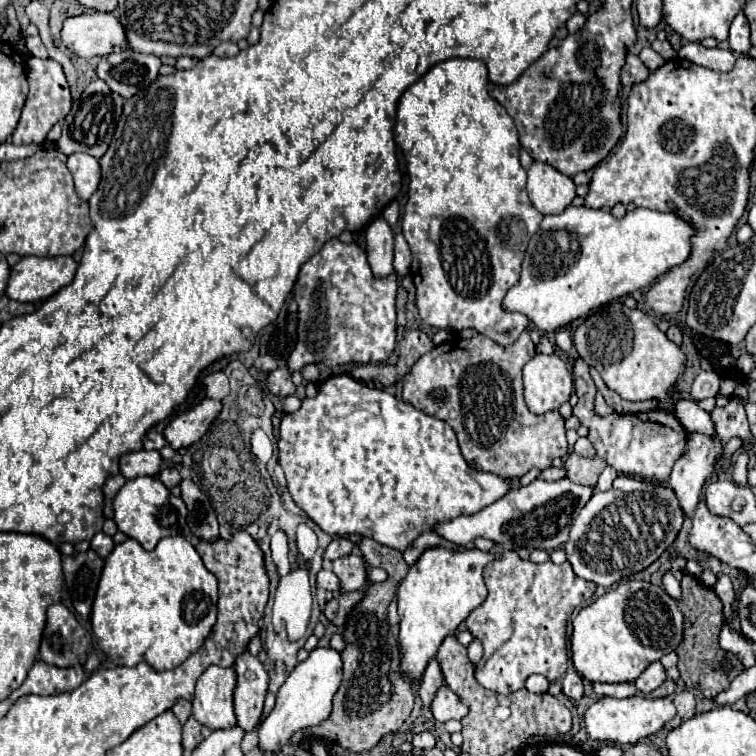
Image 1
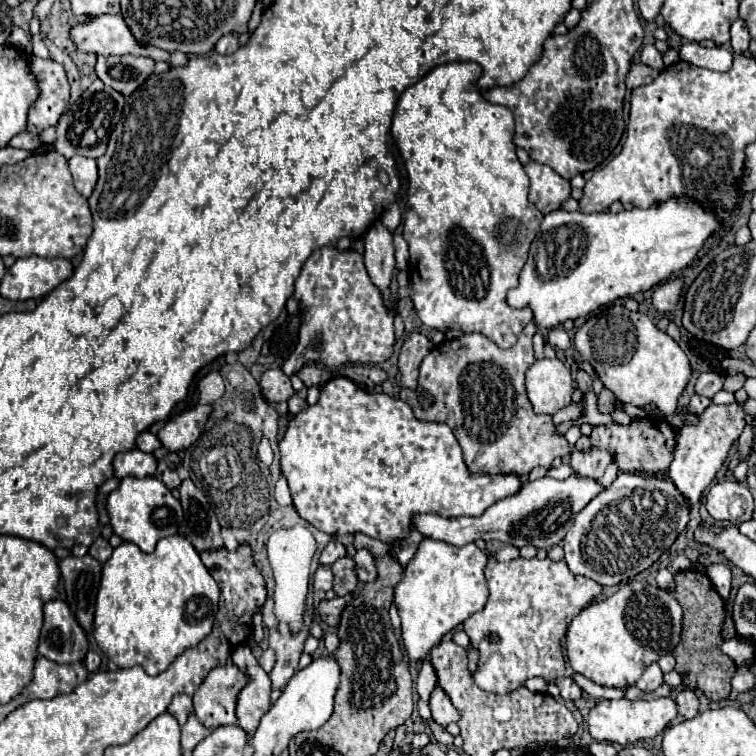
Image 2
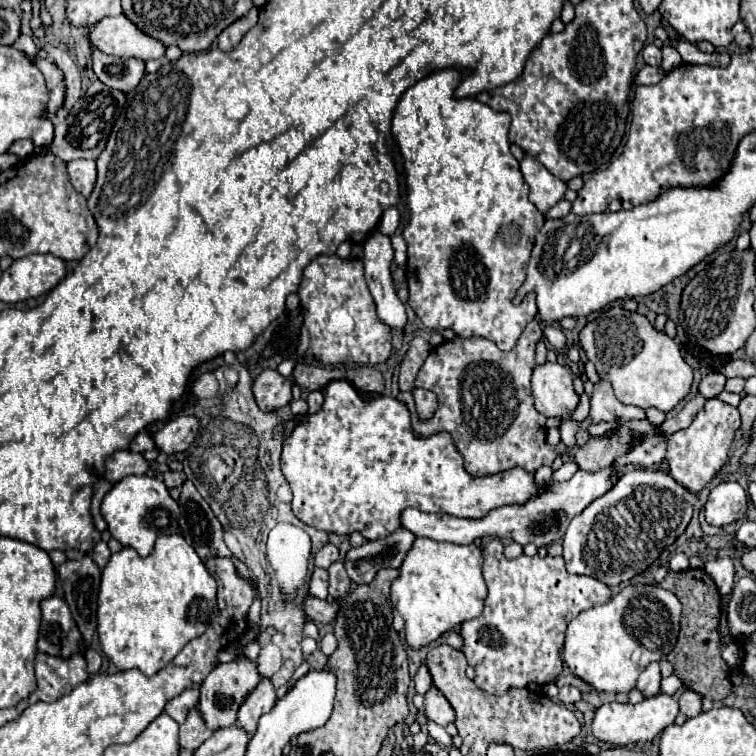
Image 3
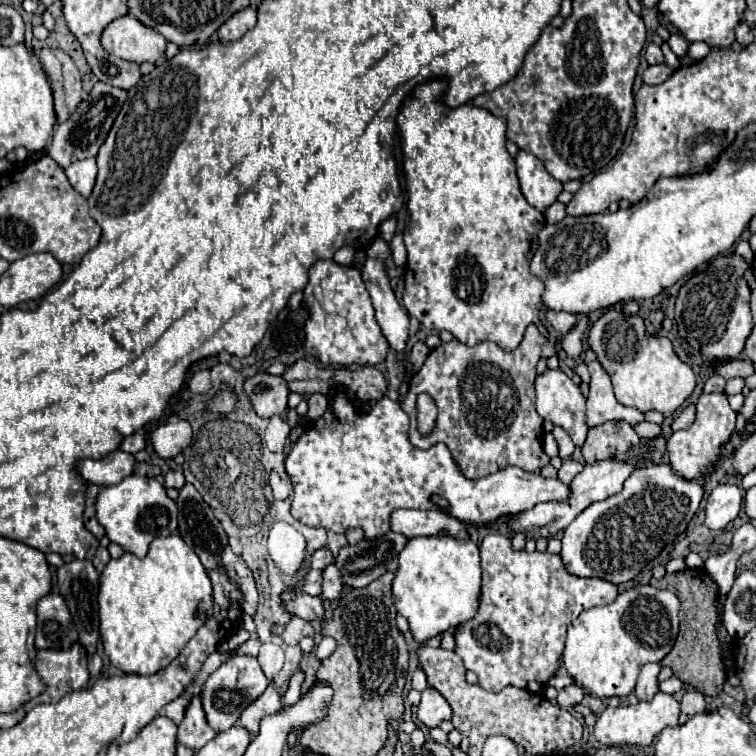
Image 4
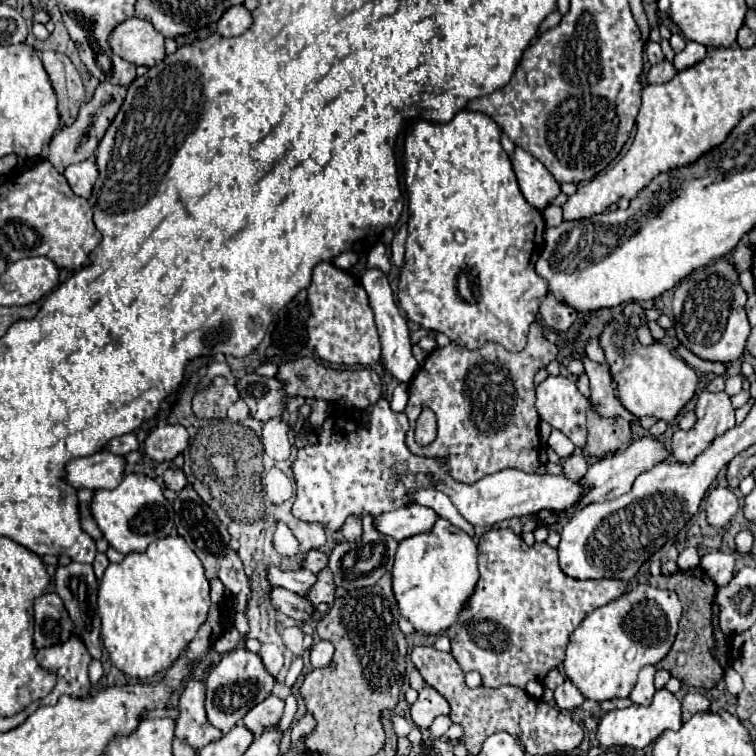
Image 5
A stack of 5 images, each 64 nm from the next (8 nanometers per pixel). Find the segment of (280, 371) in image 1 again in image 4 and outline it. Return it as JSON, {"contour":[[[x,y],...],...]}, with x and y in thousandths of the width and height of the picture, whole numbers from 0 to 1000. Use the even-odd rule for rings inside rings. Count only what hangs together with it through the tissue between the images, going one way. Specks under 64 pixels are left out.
{"contour":[[[341,492],[323,505],[323,519],[331,526],[339,548],[344,553],[373,550],[378,545],[381,511],[370,497],[357,497],[352,492]]]}

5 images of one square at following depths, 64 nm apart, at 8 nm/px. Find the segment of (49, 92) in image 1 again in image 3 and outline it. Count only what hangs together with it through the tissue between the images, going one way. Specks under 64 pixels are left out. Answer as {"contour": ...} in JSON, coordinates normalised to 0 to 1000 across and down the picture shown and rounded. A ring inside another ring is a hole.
{"contour":[[[48,77],[45,82],[48,82],[48,87],[53,90],[53,95],[61,103],[61,114],[63,114],[63,122],[66,122],[63,153],[69,156],[74,151],[74,146],[79,143],[79,138],[85,135],[85,103],[82,103],[82,95],[74,87],[69,87],[63,79]],[[24,185],[21,190],[16,190],[16,196],[13,196],[11,201],[13,201],[13,204],[21,204],[21,206],[26,206],[26,209],[34,209],[34,206],[42,204],[42,198],[45,198],[45,193],[42,193],[40,185]]]}

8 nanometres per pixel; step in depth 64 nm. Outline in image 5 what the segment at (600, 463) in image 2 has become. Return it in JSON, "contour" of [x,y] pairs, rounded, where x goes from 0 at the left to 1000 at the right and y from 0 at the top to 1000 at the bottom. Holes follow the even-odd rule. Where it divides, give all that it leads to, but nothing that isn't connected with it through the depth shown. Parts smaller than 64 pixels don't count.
{"contour":[[[778,537],[778,585],[772,598],[780,603],[802,603],[815,598],[817,593],[828,593],[833,587],[833,558],[815,550],[799,553],[786,537]]]}

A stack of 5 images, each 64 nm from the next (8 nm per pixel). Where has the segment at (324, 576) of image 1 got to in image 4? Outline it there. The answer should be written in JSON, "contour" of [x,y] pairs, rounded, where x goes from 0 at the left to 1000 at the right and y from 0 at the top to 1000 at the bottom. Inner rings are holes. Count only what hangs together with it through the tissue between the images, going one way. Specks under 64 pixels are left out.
{"contour":[[[407,754],[405,762],[402,762],[402,770],[394,772],[392,783],[421,788],[423,786],[423,772],[426,772],[426,757],[423,754]]]}

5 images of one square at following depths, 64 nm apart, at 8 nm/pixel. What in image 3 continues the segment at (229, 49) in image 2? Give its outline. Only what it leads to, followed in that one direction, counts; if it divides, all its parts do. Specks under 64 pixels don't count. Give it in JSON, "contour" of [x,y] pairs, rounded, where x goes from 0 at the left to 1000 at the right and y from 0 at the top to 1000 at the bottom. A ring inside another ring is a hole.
{"contour":[[[333,11],[325,21],[315,24],[312,29],[307,29],[307,32],[288,48],[288,63],[291,63],[291,66],[310,63],[310,61],[320,53],[320,48],[323,48],[331,37],[339,34],[339,29],[341,29],[341,13]]]}

